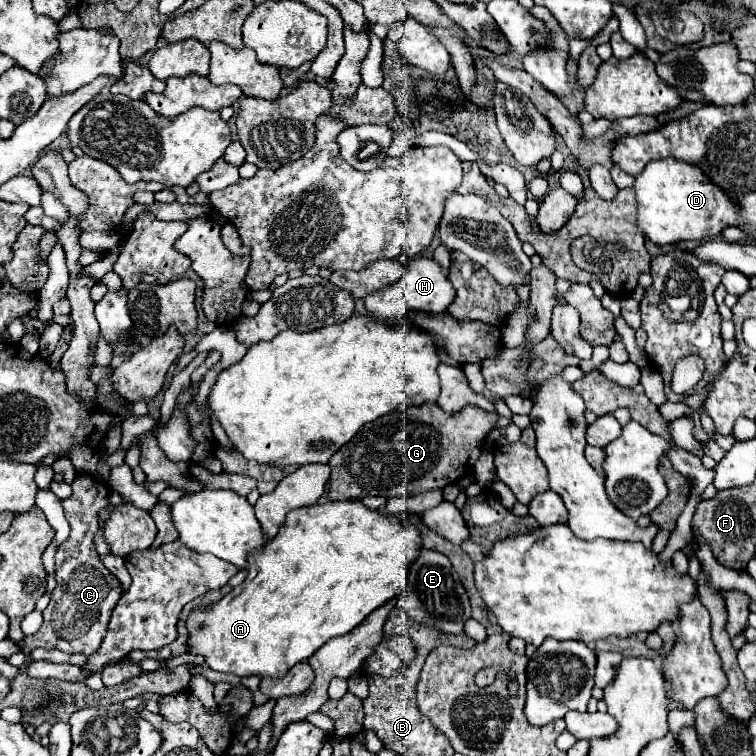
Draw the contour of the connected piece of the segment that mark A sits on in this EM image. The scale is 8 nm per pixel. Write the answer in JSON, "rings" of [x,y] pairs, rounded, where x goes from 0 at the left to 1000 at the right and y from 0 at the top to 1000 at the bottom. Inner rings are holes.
{"rings":[[[435,663],[427,668],[411,668],[411,671],[401,671],[401,673],[390,673],[380,681],[377,694],[369,700],[366,710],[356,713],[356,718],[351,718],[348,724],[332,729],[327,734],[327,763],[319,774],[308,776],[306,784],[300,784],[292,795],[274,800],[274,803],[258,803],[247,821],[245,821],[245,832],[247,832],[247,858],[253,866],[266,866],[271,869],[271,882],[292,888],[292,890],[311,890],[316,896],[329,896],[329,893],[343,893],[343,896],[374,896],[385,882],[390,882],[393,877],[406,874],[427,851],[433,851],[440,843],[451,843],[459,840],[464,832],[470,832],[491,808],[496,808],[499,803],[504,803],[509,795],[515,795],[528,779],[536,776],[536,761],[538,761],[538,747],[541,742],[549,739],[552,729],[557,724],[557,710],[554,702],[549,700],[549,692],[530,692],[528,684],[522,681],[512,681],[512,679],[501,679],[501,676],[488,676],[483,673],[483,668],[478,663]]]}

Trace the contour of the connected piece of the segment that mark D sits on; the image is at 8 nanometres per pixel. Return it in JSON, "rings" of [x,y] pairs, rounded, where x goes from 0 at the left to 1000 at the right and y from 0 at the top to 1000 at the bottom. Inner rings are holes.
{"rings":[[[896,210],[861,213],[853,226],[840,234],[843,300],[866,324],[896,319],[927,319],[954,308],[956,300],[972,298],[972,274],[962,269],[962,258],[951,253],[922,221]]]}

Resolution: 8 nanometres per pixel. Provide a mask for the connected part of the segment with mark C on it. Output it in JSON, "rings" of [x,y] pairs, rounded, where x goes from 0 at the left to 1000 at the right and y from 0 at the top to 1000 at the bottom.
{"rings":[[[102,628],[94,639],[94,657],[81,663],[86,676],[86,687],[94,694],[91,713],[75,726],[73,734],[73,766],[78,771],[78,782],[70,784],[62,806],[57,808],[57,827],[46,840],[30,845],[30,864],[38,869],[30,880],[41,877],[41,858],[78,858],[86,864],[107,864],[120,866],[128,861],[136,848],[136,837],[142,829],[142,819],[152,798],[157,795],[163,779],[160,771],[147,761],[147,755],[134,745],[134,737],[126,729],[126,705],[131,700],[128,676],[144,668],[144,642],[131,628]]]}

